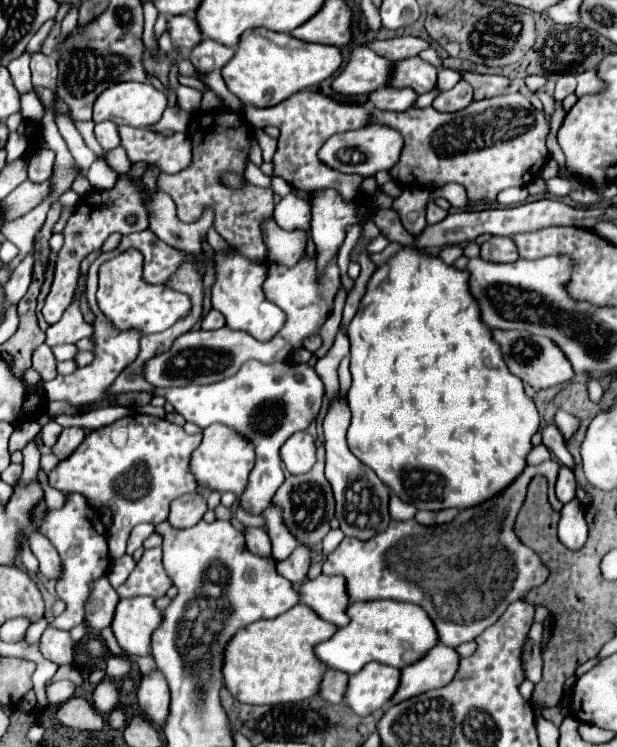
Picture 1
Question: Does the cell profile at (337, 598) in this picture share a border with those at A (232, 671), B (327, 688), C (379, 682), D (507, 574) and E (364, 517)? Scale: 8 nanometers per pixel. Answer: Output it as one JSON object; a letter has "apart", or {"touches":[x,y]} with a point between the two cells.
{"A":{"touches":[318,614]},"B":"apart","C":"apart","D":{"touches":[343,579]},"E":"apart"}

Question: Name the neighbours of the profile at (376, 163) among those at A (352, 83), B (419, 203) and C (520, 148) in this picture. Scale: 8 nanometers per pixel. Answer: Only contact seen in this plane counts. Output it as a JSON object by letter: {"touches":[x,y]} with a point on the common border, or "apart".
{"A":"apart","B":"apart","C":{"touches":[399,133]}}

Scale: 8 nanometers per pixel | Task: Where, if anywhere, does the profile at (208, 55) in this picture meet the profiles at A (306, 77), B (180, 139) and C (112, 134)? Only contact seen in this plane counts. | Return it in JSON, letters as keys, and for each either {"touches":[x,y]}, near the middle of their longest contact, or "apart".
{"A":{"touches":[229,60]},"B":"apart","C":"apart"}

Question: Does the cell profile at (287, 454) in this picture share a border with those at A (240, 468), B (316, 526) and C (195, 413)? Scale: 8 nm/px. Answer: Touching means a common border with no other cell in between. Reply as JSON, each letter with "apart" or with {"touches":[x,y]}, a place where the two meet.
{"A":"apart","B":{"touches":[307,470]},"C":{"touches":[284,442]}}

